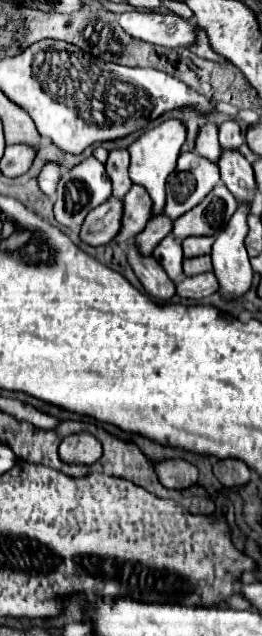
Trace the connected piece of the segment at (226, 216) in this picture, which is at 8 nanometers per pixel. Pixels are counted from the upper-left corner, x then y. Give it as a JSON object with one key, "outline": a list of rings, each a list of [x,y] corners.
{"outline":[[[216,185],[212,189],[212,195],[208,195],[208,199],[200,203],[200,207],[194,207],[192,211],[188,211],[188,215],[182,215],[174,221],[172,235],[176,239],[186,239],[192,235],[216,235],[226,227],[236,207],[238,201],[228,191],[228,187]]]}

